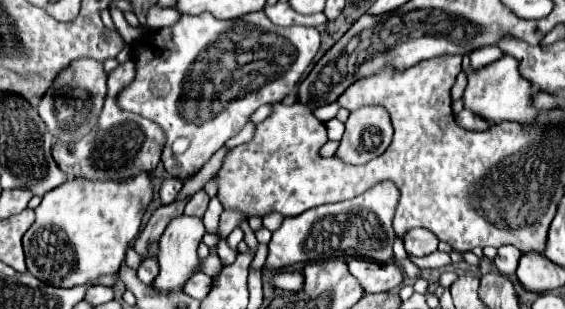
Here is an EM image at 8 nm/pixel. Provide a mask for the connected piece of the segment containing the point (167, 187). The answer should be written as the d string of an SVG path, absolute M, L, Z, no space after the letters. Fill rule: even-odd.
M175 177L165 179L165 181L161 183L161 189L159 189L161 201L163 201L163 203L171 203L171 201L175 199L175 195L181 191L181 187L183 187L183 183L181 183L179 179L175 179Z

